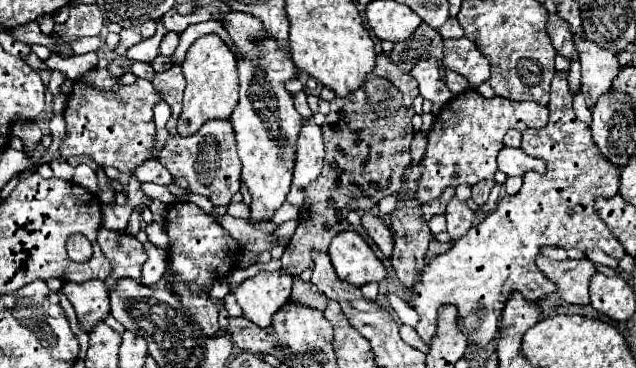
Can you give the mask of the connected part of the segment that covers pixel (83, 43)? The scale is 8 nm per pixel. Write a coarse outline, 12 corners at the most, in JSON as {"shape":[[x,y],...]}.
{"shape":[[77,37],[67,43],[75,55],[97,51],[99,37]]}

